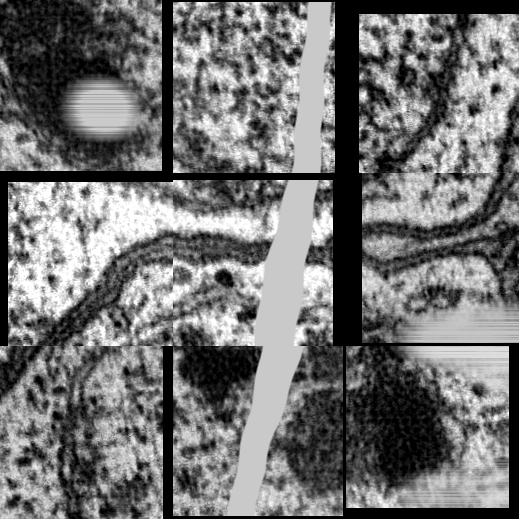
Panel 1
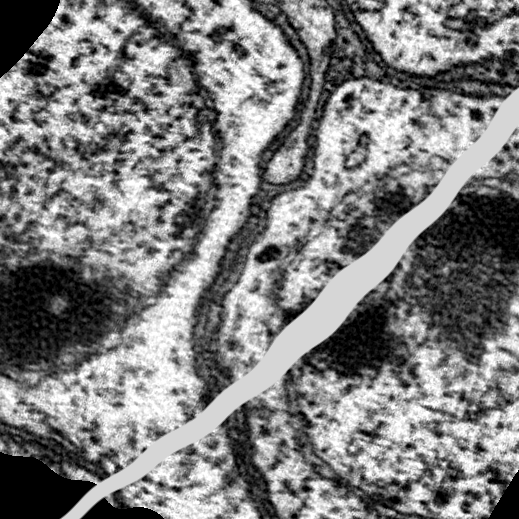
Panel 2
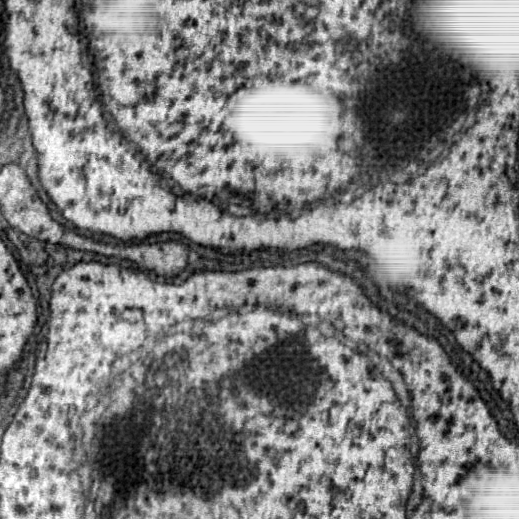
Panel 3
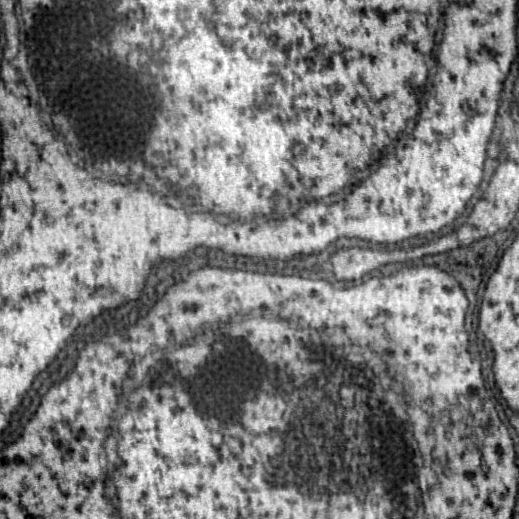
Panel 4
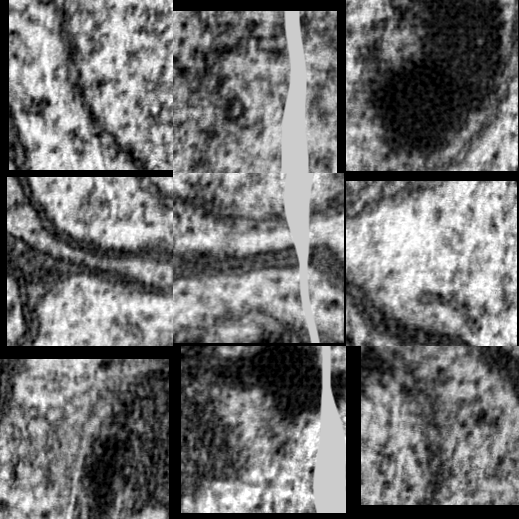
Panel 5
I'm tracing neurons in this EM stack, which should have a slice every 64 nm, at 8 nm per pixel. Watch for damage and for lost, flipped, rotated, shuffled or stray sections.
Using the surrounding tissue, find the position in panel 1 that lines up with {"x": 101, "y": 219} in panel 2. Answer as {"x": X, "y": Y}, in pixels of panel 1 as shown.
{"x": 187, "y": 113}

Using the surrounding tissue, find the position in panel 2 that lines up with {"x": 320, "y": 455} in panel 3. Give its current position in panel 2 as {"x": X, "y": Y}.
{"x": 415, "y": 411}

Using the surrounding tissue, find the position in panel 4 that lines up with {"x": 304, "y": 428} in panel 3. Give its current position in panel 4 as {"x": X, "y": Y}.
{"x": 214, "y": 428}

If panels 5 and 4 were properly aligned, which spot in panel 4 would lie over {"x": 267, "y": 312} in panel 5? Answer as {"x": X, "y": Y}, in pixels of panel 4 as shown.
{"x": 245, "y": 316}

